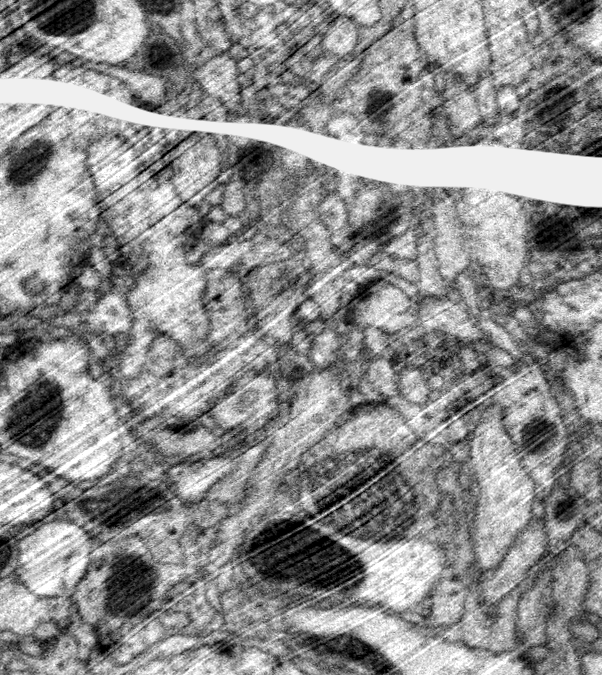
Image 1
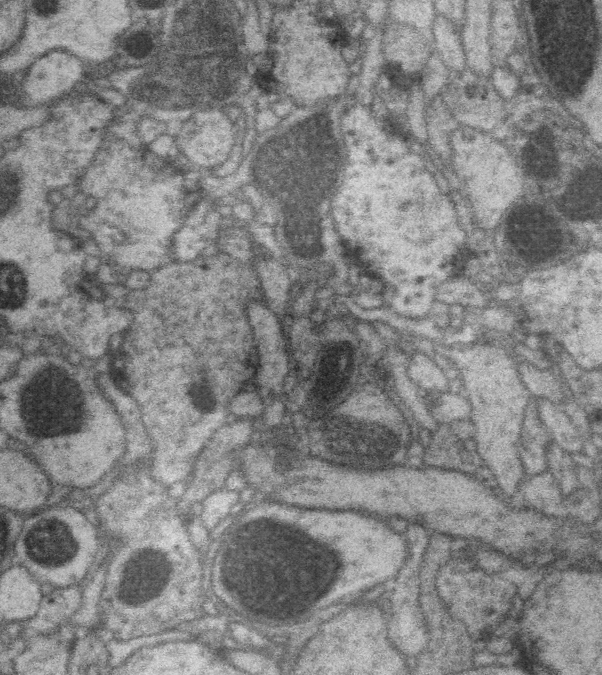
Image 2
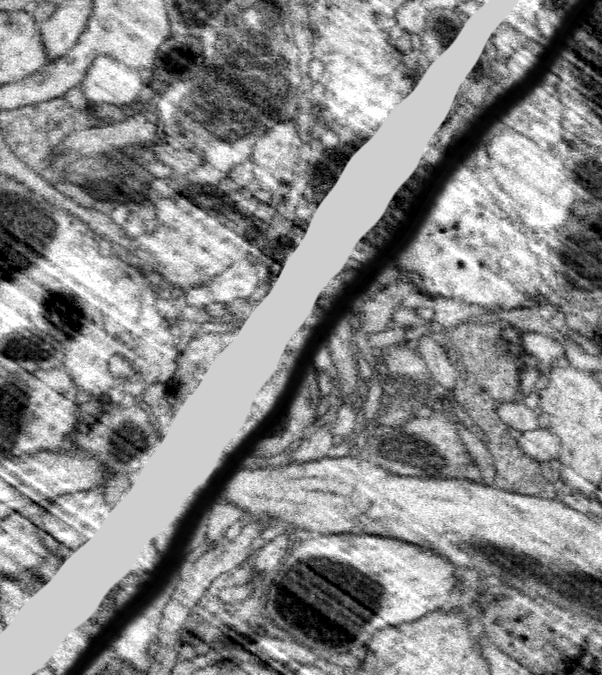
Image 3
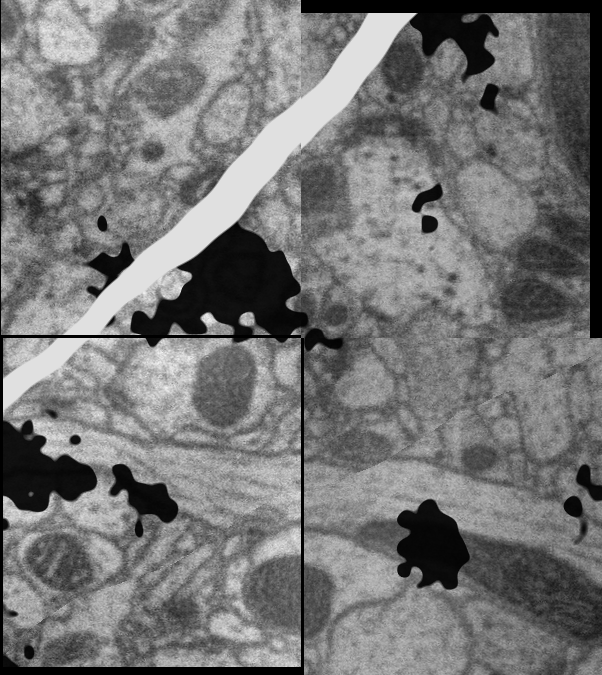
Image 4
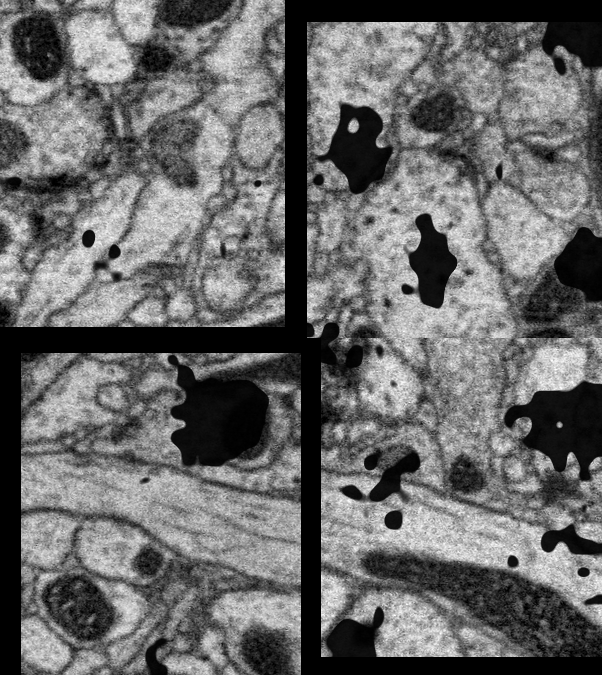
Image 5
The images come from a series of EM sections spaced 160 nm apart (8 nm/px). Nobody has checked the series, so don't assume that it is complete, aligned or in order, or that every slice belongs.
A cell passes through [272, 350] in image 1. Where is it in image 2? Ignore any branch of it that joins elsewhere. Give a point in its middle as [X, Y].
[191, 349]

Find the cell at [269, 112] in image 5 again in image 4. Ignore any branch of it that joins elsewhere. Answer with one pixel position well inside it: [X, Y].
[227, 120]

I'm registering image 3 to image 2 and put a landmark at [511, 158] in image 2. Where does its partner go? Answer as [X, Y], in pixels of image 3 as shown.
[561, 172]

